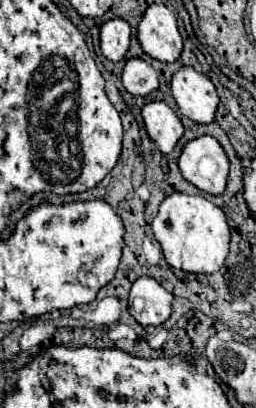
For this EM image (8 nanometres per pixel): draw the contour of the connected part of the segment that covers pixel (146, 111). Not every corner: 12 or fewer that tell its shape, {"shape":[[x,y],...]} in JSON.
{"shape":[[149,101],[141,117],[157,149],[171,153],[185,131],[163,101]]}

